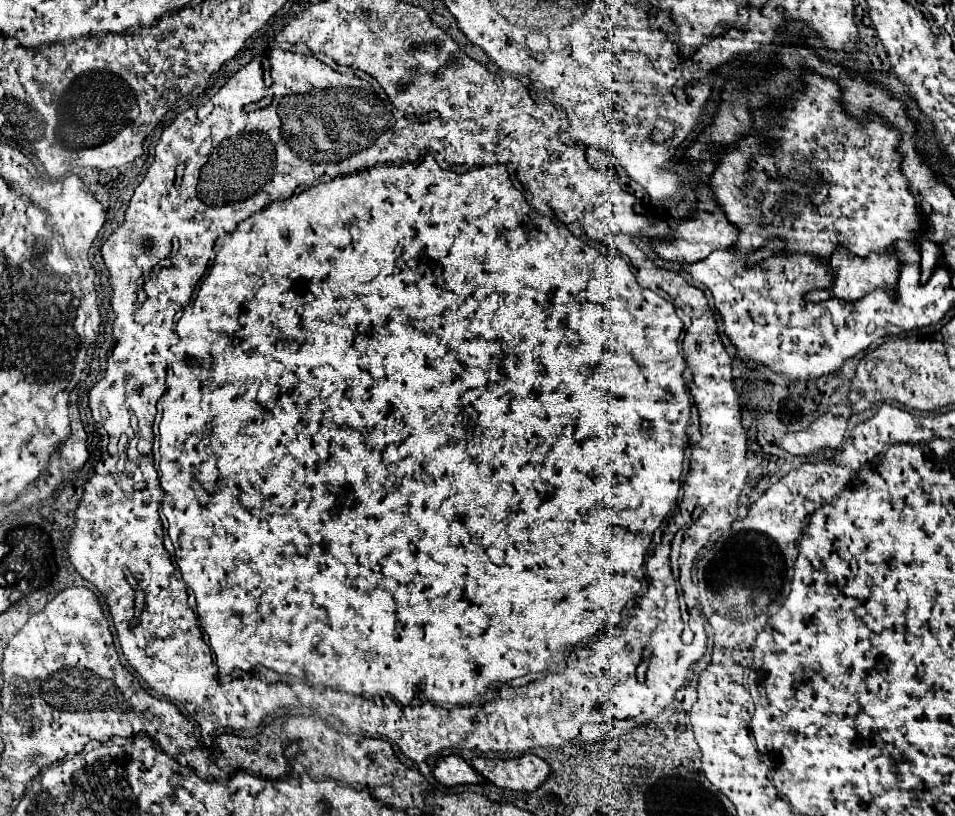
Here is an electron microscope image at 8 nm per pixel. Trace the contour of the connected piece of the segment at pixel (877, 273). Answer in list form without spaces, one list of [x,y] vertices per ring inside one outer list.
[[[838,249],[834,251],[834,257],[830,257],[828,261],[828,267],[834,271],[834,287],[830,291],[810,291],[806,293],[806,299],[808,301],[822,301],[822,299],[830,299],[830,297],[842,297],[844,301],[856,301],[858,297],[870,293],[872,289],[888,289],[888,293],[894,291],[894,285],[896,285],[896,277],[898,277],[898,261],[896,261],[896,253],[890,251],[890,253],[870,253],[868,257],[864,259],[858,259],[858,257],[852,257],[852,253],[848,253],[846,249]]]

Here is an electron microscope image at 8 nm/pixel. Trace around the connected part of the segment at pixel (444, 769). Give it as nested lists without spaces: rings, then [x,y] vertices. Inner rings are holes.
[[[448,755],[438,761],[432,771],[434,779],[446,787],[454,787],[460,783],[482,783],[484,779],[474,773],[474,767],[468,765],[460,755]]]

